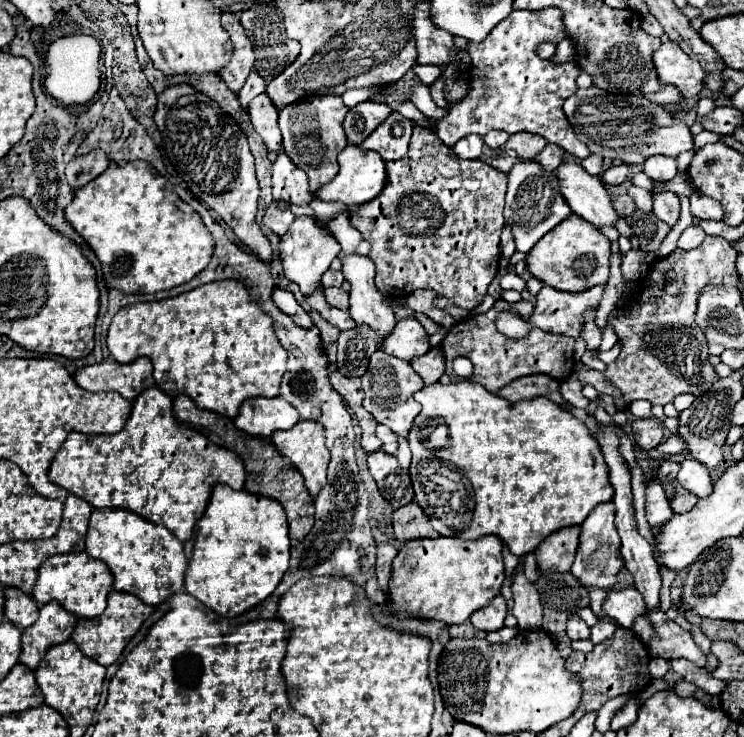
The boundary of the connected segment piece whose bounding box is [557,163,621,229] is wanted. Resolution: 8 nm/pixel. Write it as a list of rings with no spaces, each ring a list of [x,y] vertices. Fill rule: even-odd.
[[[563,163],[557,169],[559,187],[571,211],[595,227],[615,225],[621,215],[613,209],[611,193],[599,177],[589,175],[579,163]]]

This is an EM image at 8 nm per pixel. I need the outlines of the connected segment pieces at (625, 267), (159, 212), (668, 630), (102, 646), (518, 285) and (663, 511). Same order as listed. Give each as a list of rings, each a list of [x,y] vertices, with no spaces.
[[[629,251],[629,253],[623,255],[621,273],[623,273],[625,281],[637,281],[637,277],[639,277],[639,265],[643,263],[643,259],[645,259],[643,251]]]
[[[145,161],[113,165],[105,169],[101,177],[89,181],[89,185],[77,189],[71,205],[65,209],[65,219],[95,251],[107,285],[123,293],[157,293],[173,289],[199,275],[209,265],[213,255],[213,237],[203,225],[201,217],[185,215],[175,203],[167,201],[163,177]]]
[[[655,609],[649,613],[651,623],[657,629],[657,635],[649,641],[649,653],[651,657],[663,657],[663,659],[675,659],[685,657],[693,661],[699,667],[705,667],[707,657],[693,641],[691,633],[685,631],[681,625],[671,621],[661,609]]]
[[[111,591],[105,613],[101,617],[97,617],[97,619],[79,619],[71,639],[77,643],[77,647],[89,659],[97,661],[103,667],[109,667],[111,663],[115,663],[119,659],[119,655],[123,653],[125,645],[131,641],[131,637],[139,631],[141,623],[151,613],[153,613],[153,607],[145,605],[139,597],[133,597],[131,593],[123,593],[123,591]]]
[[[513,273],[503,275],[503,279],[501,279],[501,287],[503,287],[503,289],[513,289],[513,291],[519,291],[519,293],[527,291],[525,281],[523,281],[519,275],[513,275]]]
[[[657,481],[647,485],[645,511],[647,511],[647,521],[653,529],[659,529],[661,525],[665,525],[665,521],[669,521],[669,517],[673,517],[673,511],[669,509],[669,501],[665,497],[665,491]]]

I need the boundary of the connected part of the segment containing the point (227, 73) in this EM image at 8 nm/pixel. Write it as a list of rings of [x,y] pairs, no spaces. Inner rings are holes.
[[[223,13],[221,15],[221,25],[231,35],[231,41],[235,45],[235,55],[229,61],[229,65],[219,71],[219,75],[231,91],[239,91],[243,87],[247,75],[253,71],[253,63],[255,63],[253,45],[249,41],[249,37],[245,35],[245,29],[239,23],[239,15]]]

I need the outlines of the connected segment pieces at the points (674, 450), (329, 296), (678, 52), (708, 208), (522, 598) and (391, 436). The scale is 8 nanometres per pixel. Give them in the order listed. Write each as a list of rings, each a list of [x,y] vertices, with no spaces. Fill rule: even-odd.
[[[679,432],[671,434],[668,440],[664,444],[660,444],[656,447],[658,451],[664,454],[678,454],[684,450],[683,439]]]
[[[331,287],[331,289],[325,289],[325,299],[329,305],[337,307],[337,309],[349,309],[349,295],[341,289],[341,287]]]
[[[675,41],[663,43],[653,53],[653,65],[657,79],[679,89],[683,97],[697,97],[703,89],[703,69],[699,61],[693,61]]]
[[[693,191],[691,197],[691,213],[699,219],[723,219],[723,209],[719,205],[719,201],[713,201],[711,197],[699,193],[699,191]]]
[[[517,573],[511,589],[513,589],[513,615],[517,617],[519,627],[525,631],[541,629],[543,607],[537,589],[525,579],[523,573]]]
[[[377,425],[377,437],[383,441],[383,451],[385,453],[391,453],[391,455],[395,455],[397,453],[397,435],[389,429],[389,427],[385,427],[385,425]]]

